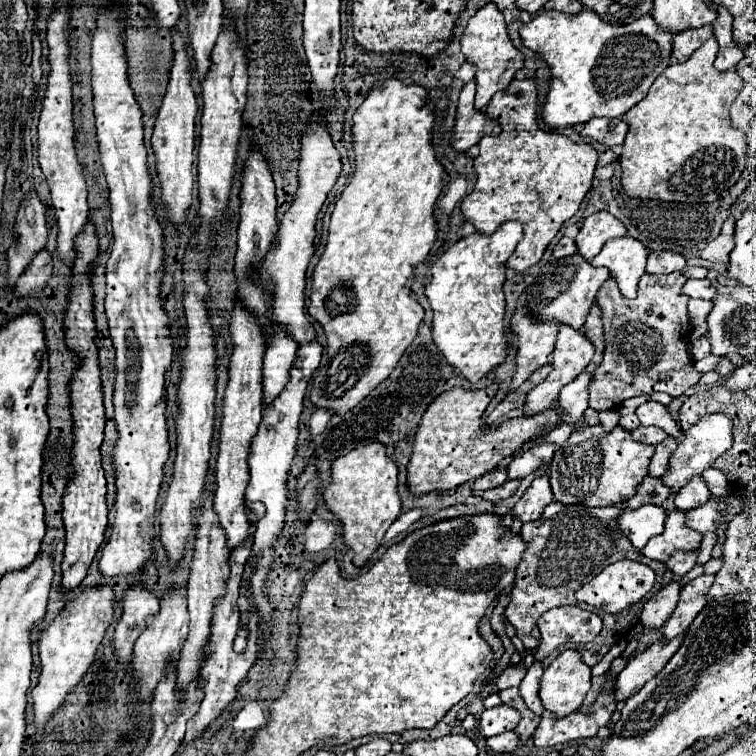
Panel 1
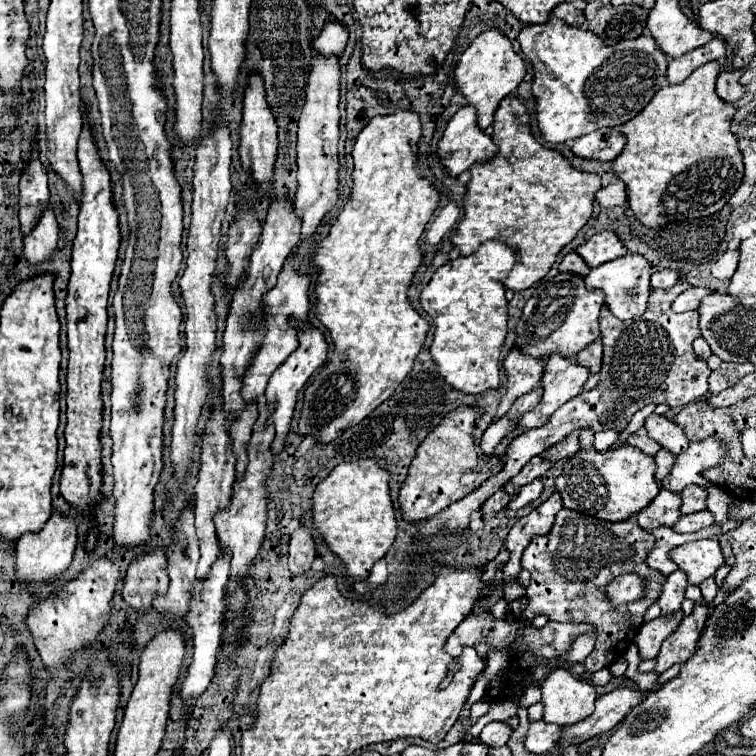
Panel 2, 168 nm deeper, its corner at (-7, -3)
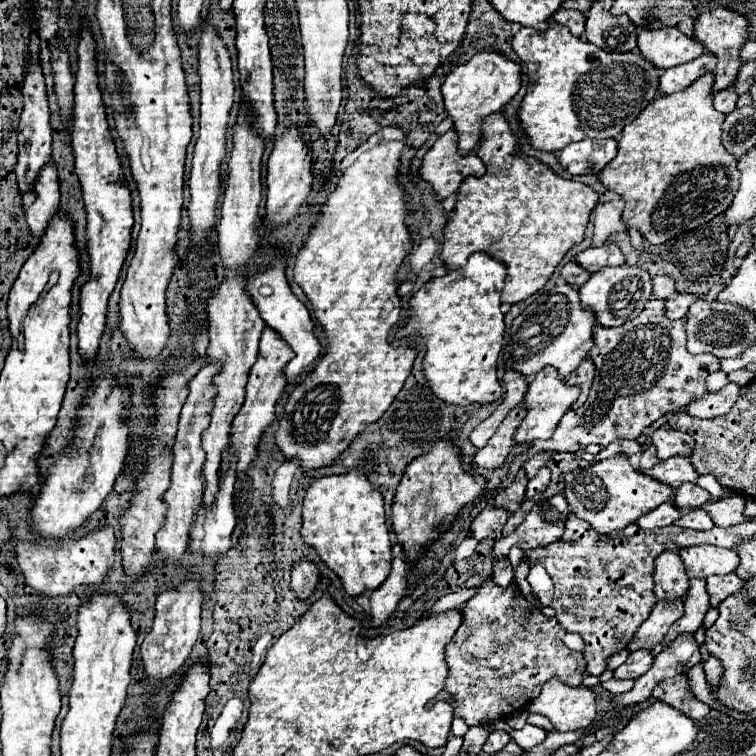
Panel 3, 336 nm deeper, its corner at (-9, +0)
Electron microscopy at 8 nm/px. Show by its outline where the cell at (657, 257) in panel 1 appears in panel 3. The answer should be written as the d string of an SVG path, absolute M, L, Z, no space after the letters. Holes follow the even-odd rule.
M666 275L654 277L654 279L652 279L652 285L654 285L654 297L668 299L668 295L674 293L674 279L670 279L670 277L666 277Z

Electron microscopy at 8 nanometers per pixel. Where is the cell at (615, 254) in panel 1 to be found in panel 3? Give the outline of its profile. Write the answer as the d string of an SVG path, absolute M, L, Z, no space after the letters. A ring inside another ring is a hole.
M620 265L620 267L606 267L606 269L600 269L598 273L592 273L590 279L578 291L580 291L582 305L594 311L596 321L600 325L618 327L642 313L644 303L652 295L652 281L644 269L632 267L632 265Z

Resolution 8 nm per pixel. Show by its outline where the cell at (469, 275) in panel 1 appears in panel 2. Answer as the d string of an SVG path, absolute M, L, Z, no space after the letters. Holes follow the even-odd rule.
M490 240L474 254L460 256L438 268L420 292L420 304L436 326L434 342L430 346L432 360L444 382L464 394L482 394L500 386L500 350L508 322L504 280L514 264L514 250L498 240Z

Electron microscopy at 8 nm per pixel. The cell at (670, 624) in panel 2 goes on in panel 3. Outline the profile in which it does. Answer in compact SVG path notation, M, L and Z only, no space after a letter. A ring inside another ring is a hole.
M638 649L638 651L630 653L628 659L614 671L614 677L636 679L642 673L646 673L646 669L650 669L652 661L654 661L654 655L650 649Z

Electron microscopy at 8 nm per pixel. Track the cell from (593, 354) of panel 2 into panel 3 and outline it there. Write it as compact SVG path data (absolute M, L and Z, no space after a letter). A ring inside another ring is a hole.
M584 359L584 361L578 365L578 369L572 371L572 375L566 379L566 381L570 381L570 383L578 383L578 385L582 387L580 397L578 397L578 401L574 401L572 409L578 409L578 407L586 401L588 391L590 391L590 387L592 387L594 371L596 371L596 369L594 369L594 361L592 361L592 359Z

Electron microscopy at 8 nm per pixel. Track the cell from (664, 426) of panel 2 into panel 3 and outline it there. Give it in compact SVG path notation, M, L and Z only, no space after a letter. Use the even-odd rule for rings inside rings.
M664 425L652 433L652 443L658 449L660 461L664 461L672 455L690 455L694 449L694 437L692 435L678 431L678 429L672 429L668 425Z

